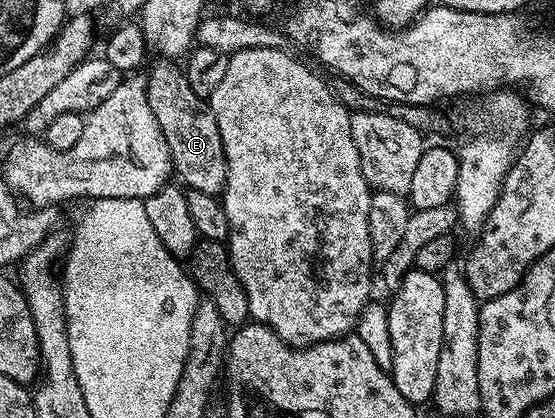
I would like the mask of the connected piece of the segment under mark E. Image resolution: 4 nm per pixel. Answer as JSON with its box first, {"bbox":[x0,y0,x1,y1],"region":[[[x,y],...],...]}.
{"bbox":[146,61,227,196],"region":[[[159,61],[146,76],[149,109],[153,117],[157,117],[157,125],[161,125],[161,133],[165,133],[165,141],[169,145],[171,165],[176,176],[180,175],[182,186],[192,191],[222,196],[223,187],[227,184],[227,158],[221,141],[221,129],[217,129],[217,121],[213,117],[208,100],[197,97],[187,80],[187,72],[182,66],[171,61]]]}

